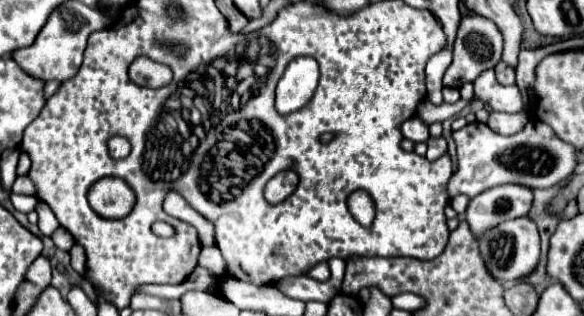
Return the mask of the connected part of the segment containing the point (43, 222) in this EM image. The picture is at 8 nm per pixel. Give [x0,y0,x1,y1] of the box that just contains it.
[35,202,61,236]

